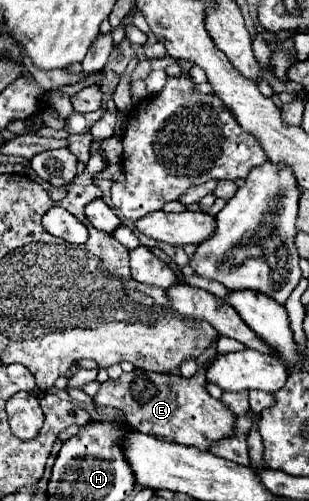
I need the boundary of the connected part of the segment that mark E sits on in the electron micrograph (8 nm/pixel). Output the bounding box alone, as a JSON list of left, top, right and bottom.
[94,366,234,450]

